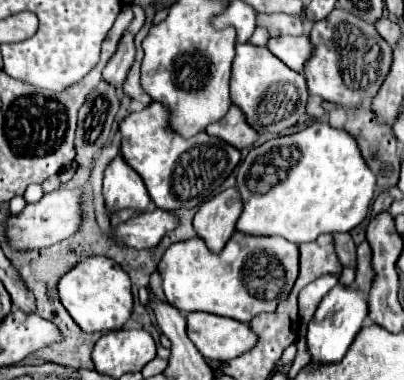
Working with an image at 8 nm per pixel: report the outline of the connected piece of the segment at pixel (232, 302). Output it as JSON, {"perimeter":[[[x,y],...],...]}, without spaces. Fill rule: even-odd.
{"perimeter":[[[235,232],[227,246],[215,254],[199,236],[195,236],[171,244],[157,270],[163,278],[167,302],[177,310],[209,312],[249,322],[259,312],[273,312],[277,304],[289,296],[299,274],[299,246],[277,236],[249,236]],[[265,246],[277,246],[277,258],[267,252],[257,252],[265,250]]]}

